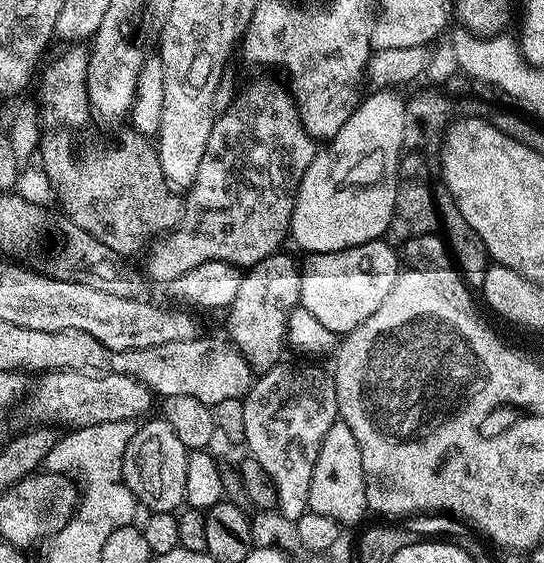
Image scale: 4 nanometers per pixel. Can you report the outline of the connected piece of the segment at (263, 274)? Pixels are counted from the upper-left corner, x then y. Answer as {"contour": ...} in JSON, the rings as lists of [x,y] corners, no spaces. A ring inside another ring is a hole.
{"contour":[[[285,252],[267,256],[244,271],[239,292],[235,292],[235,300],[227,308],[227,338],[245,358],[254,375],[265,374],[282,361],[281,353],[287,350],[288,316],[299,306],[300,301],[301,272],[298,263],[293,263]]]}

